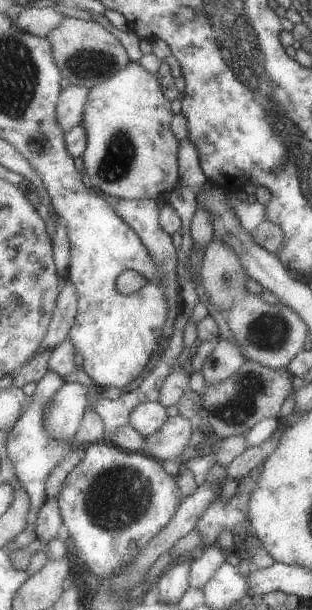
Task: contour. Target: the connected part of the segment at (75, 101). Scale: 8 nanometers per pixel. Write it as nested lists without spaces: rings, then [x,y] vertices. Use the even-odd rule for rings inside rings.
[[[73,84],[66,90],[62,90],[55,110],[55,119],[63,132],[69,132],[83,120],[83,110],[89,98],[89,89],[87,86]]]

